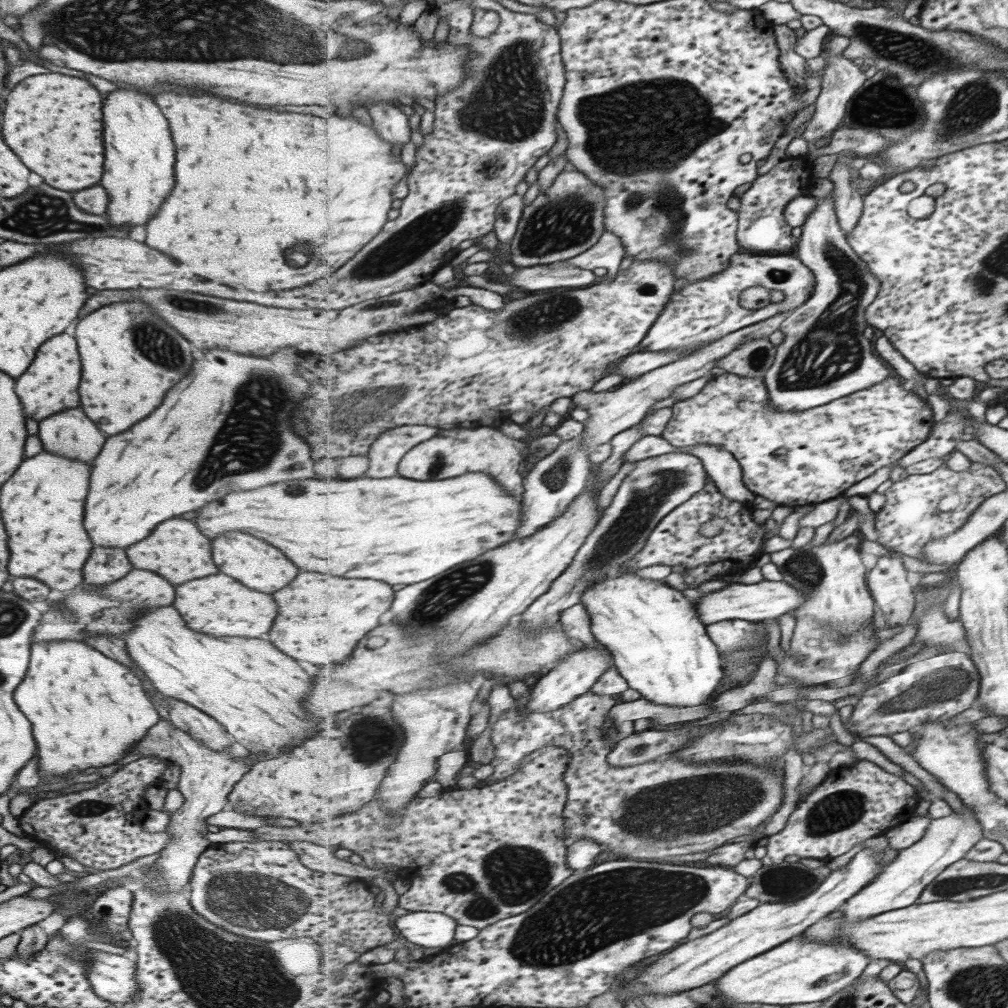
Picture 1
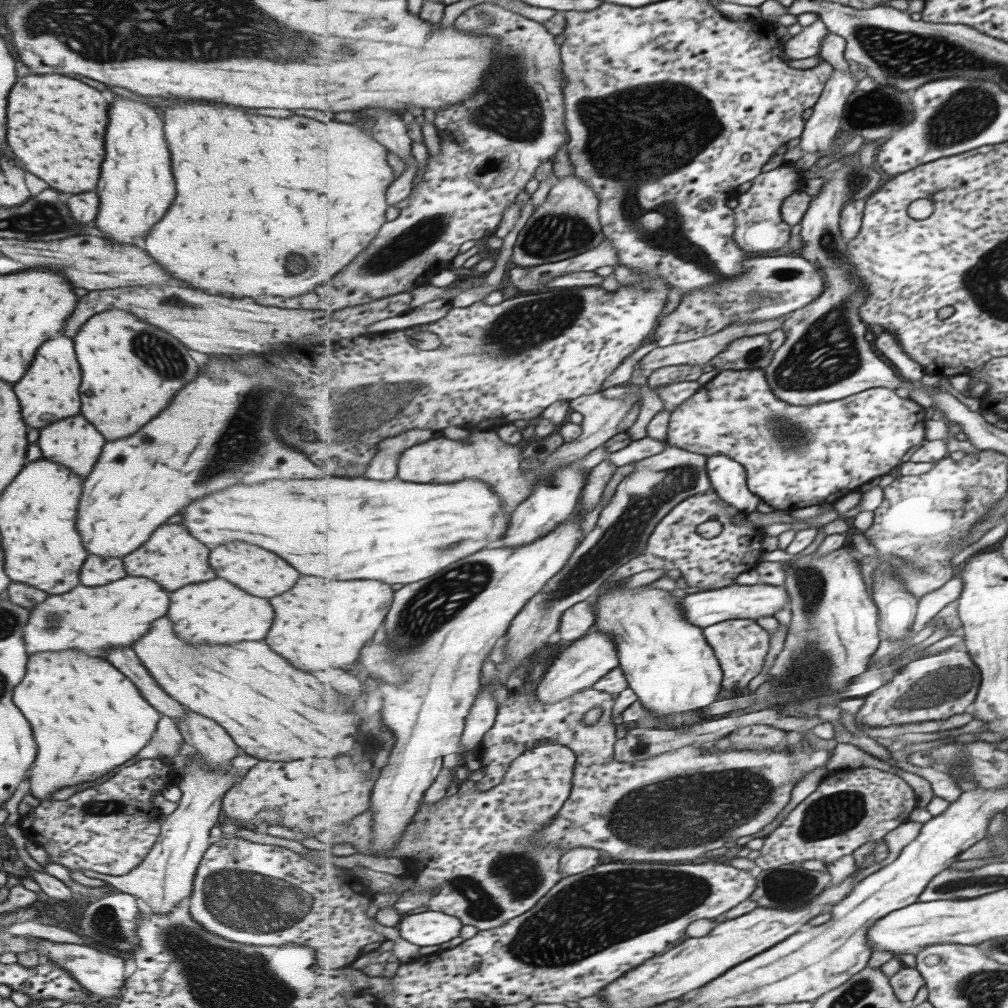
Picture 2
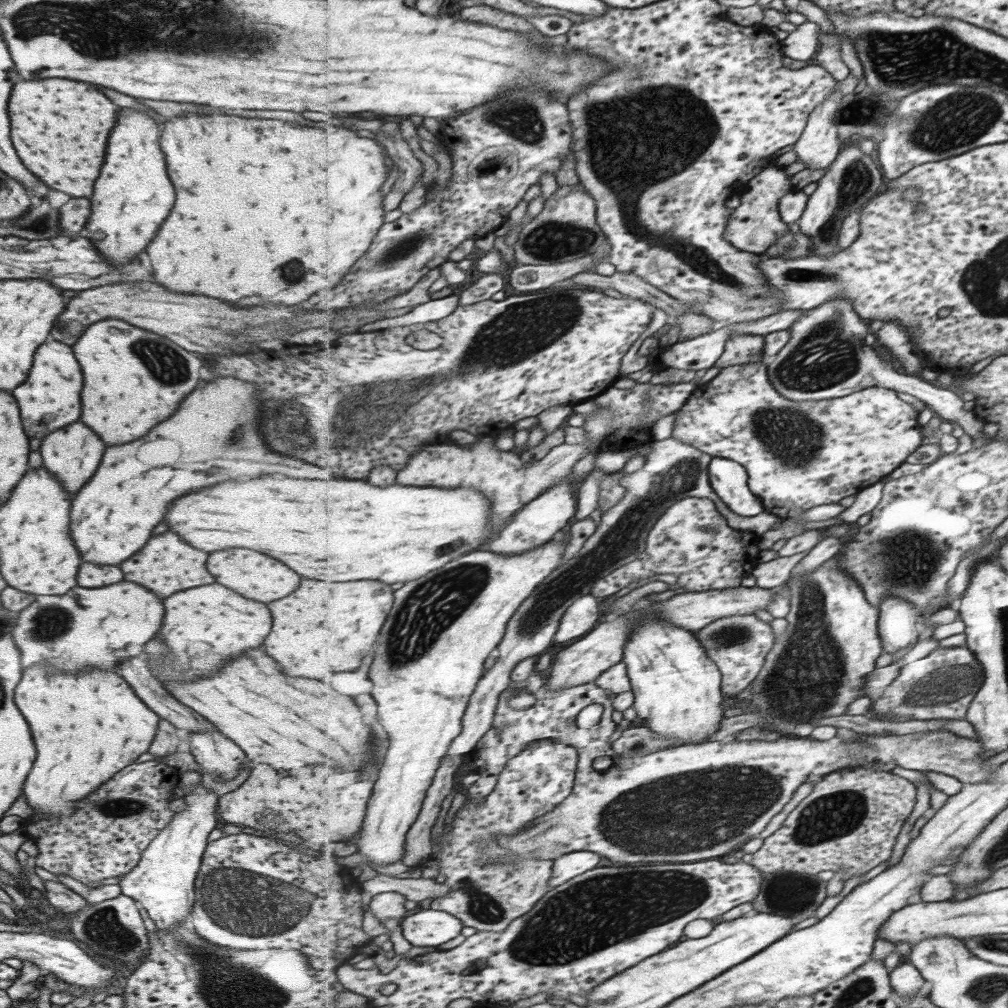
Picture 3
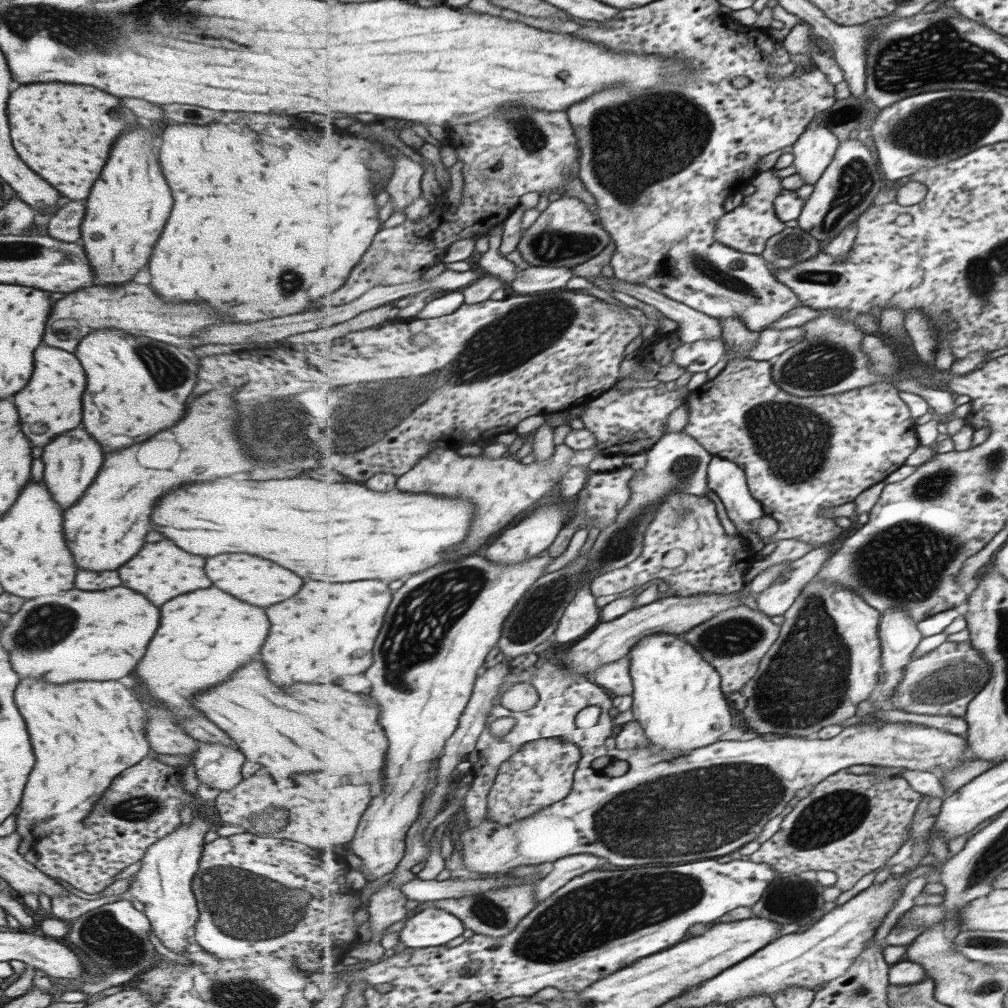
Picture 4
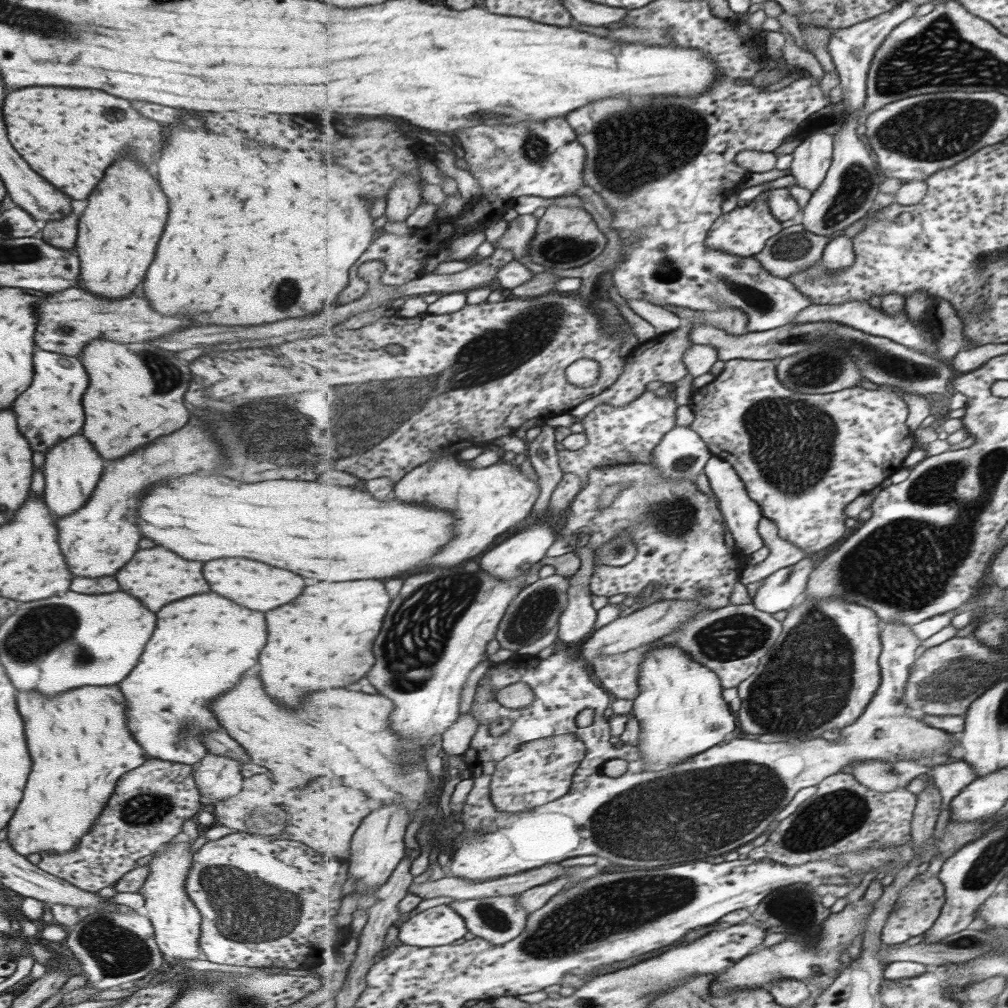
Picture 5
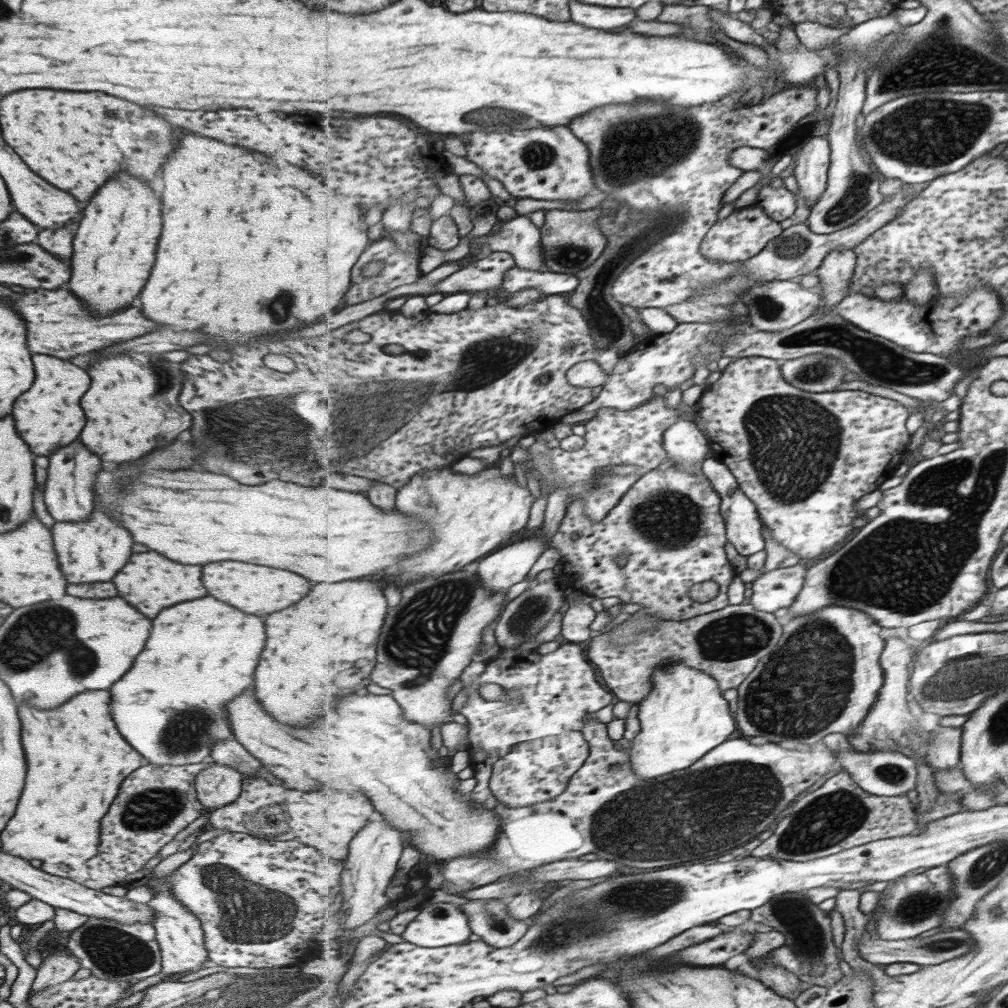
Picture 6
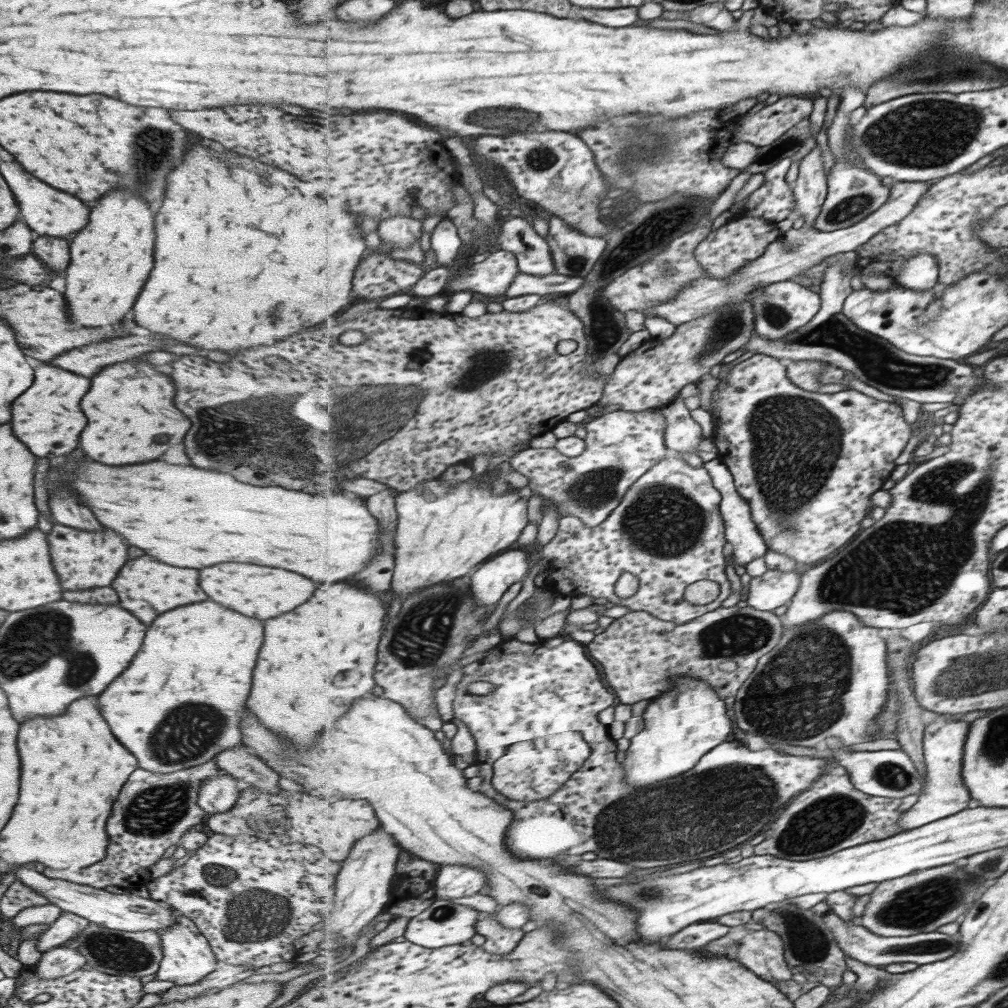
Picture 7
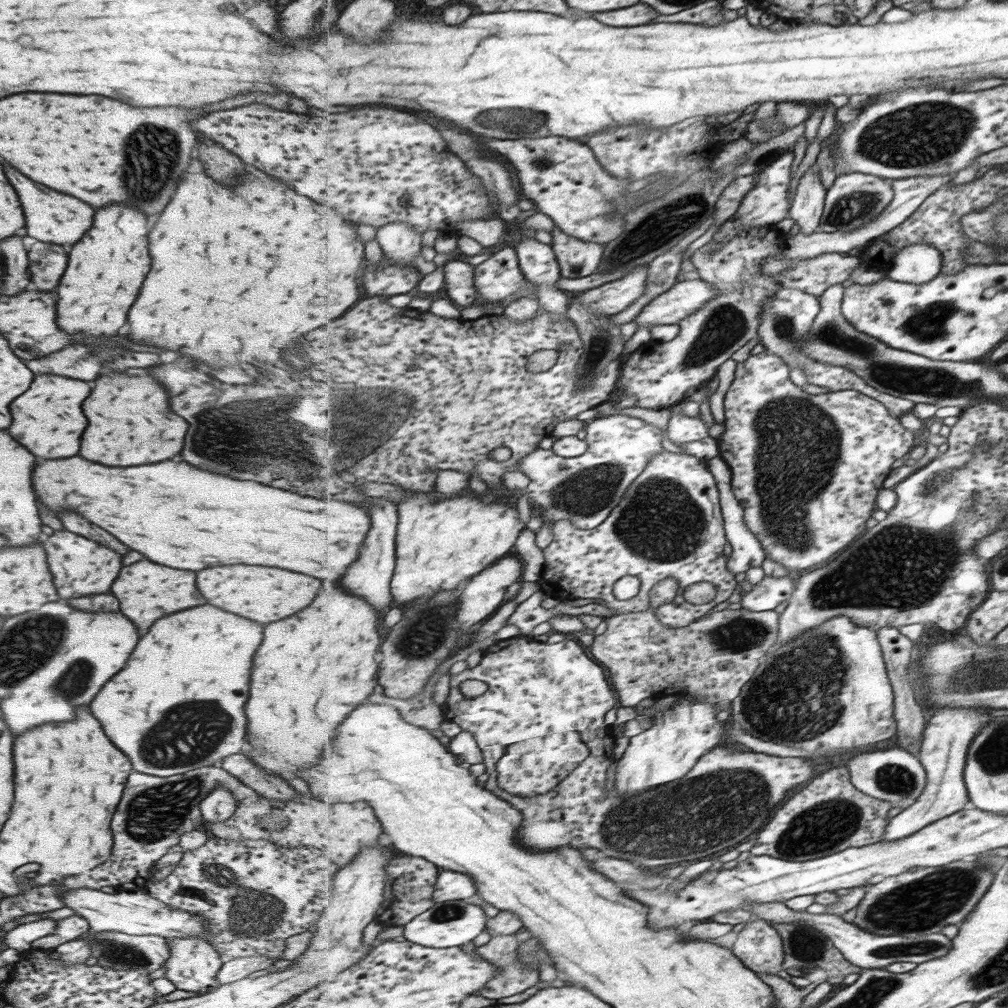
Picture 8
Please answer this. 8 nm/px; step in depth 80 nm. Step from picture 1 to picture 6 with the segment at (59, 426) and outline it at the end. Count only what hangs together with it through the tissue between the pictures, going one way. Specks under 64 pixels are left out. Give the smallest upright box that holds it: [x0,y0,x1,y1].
[43,442,101,522]

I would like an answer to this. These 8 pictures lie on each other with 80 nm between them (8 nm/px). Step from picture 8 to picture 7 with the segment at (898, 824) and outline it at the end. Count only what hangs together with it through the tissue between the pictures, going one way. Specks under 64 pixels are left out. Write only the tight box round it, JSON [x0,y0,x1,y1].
[900,714,972,831]

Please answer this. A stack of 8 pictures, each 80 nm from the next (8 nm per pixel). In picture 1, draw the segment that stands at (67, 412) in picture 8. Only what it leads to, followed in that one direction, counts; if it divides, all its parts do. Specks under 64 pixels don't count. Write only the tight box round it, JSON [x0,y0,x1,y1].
[15,334,79,420]

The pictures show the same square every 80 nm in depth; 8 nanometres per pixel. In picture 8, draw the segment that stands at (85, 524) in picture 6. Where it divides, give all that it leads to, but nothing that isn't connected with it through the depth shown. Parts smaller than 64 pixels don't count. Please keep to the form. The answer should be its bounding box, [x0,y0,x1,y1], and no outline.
[43,530,121,598]

